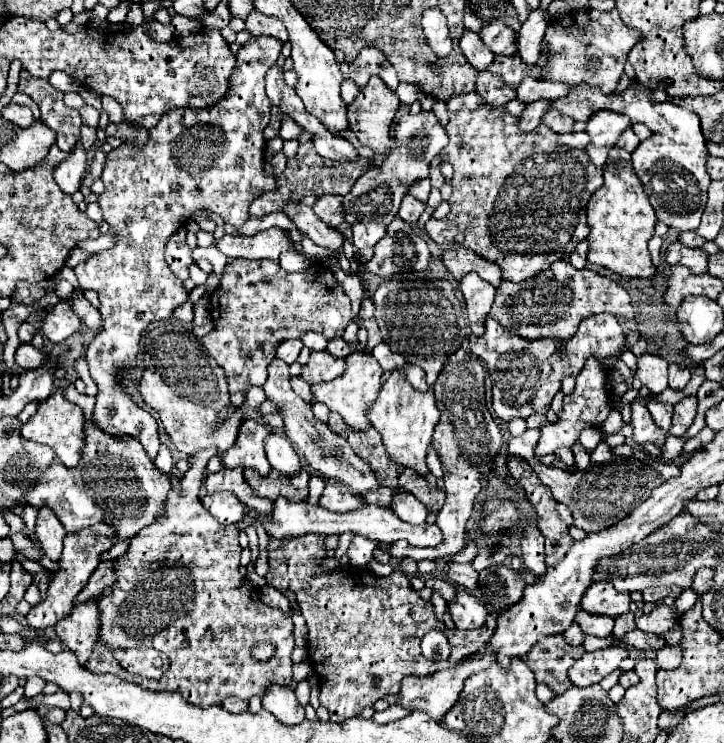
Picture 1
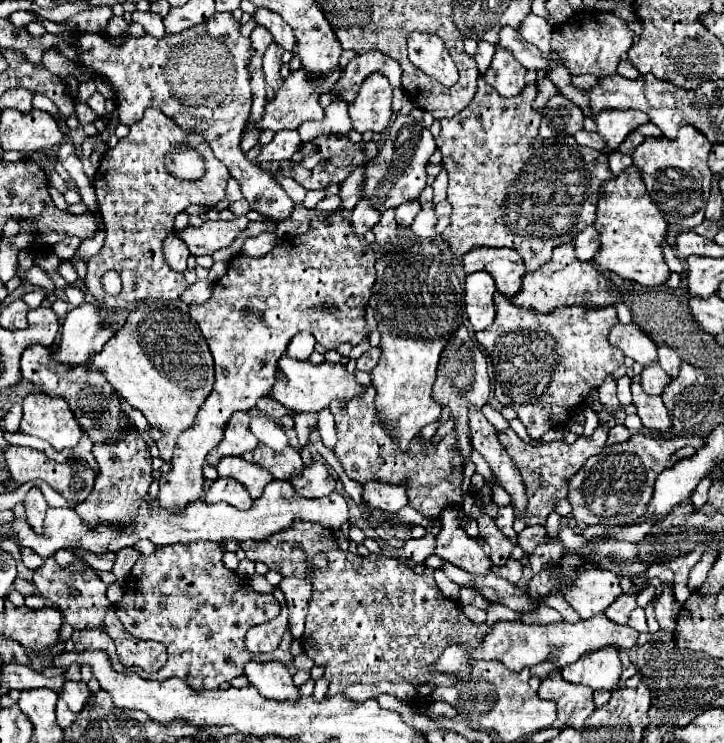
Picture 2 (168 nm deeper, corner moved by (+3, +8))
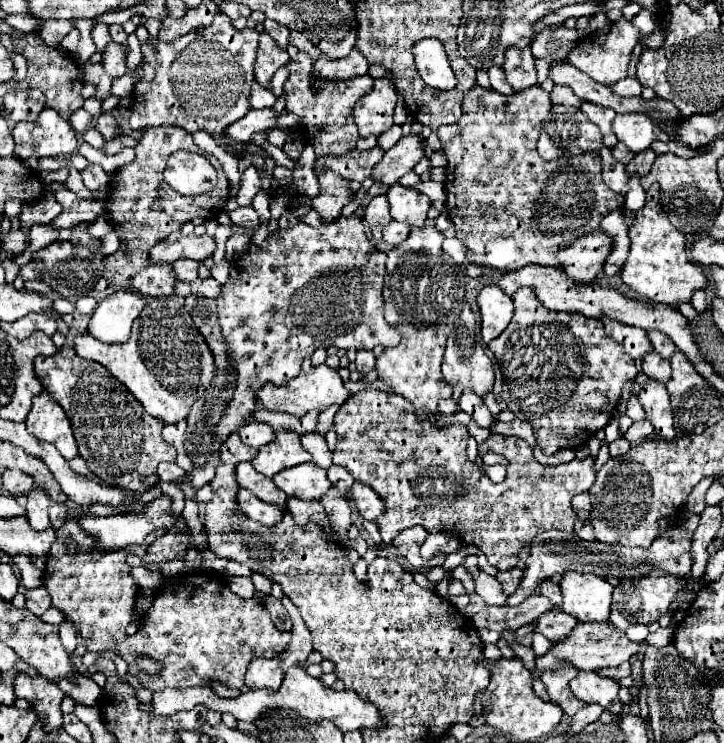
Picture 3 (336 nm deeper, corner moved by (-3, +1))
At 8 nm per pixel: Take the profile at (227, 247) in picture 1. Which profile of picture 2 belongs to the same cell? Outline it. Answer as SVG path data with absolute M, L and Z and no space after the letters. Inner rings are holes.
M247 216L235 218L233 222L207 220L199 228L187 226L185 230L179 232L179 236L187 244L187 248L193 256L207 256L207 254L211 256L215 250L231 246L235 242L235 238L247 230L247 226L249 226Z

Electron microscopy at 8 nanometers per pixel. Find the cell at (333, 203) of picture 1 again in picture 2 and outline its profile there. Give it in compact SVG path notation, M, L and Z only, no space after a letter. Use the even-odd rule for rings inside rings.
M359 166L347 178L347 182L341 184L339 196L341 196L341 212L343 214L349 214L355 208L355 204L359 202L359 198L361 198L361 184L363 184L363 166Z

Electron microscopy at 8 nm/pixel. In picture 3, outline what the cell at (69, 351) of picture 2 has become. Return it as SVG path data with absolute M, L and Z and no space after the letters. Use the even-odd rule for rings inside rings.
M119 289L105 297L89 321L89 333L105 343L125 343L131 333L131 323L137 319L147 299L137 291Z

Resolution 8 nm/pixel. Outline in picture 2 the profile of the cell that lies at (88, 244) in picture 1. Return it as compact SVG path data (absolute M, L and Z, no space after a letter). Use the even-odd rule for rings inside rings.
M71 236L71 238L65 238L65 240L61 240L59 244L55 244L53 252L55 252L61 260L69 260L69 258L75 254L75 250L77 250L79 244L81 244L81 240L79 240L77 236Z

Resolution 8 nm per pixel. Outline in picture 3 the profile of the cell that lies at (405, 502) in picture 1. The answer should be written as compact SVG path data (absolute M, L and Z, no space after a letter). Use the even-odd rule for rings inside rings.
M353 483L351 491L347 491L347 495L349 495L349 501L355 503L359 515L367 521L373 521L375 517L383 515L383 511L385 511L381 497L377 497L377 493L371 487L365 487L361 483Z

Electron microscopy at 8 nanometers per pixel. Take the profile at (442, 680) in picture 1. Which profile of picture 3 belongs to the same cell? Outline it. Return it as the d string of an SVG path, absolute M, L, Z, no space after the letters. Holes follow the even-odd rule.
M579 623L563 643L555 643L553 649L545 657L537 657L537 671L553 669L553 667L563 665L563 663L575 665L581 671L617 667L623 661L629 661L633 655L637 655L639 649L641 649L639 643L629 641L623 631L615 629L609 623Z

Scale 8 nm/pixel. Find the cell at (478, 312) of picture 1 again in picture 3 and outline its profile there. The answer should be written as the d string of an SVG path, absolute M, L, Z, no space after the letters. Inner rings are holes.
M489 285L479 293L479 311L481 311L481 335L489 343L503 333L513 317L513 299L505 295L497 285Z

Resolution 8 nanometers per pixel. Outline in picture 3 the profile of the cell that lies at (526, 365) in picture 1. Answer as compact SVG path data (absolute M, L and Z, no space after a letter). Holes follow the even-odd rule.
M531 287L515 291L513 301L515 315L509 327L489 343L489 349L503 373L501 397L515 417L533 425L535 437L545 455L553 455L561 449L583 447L589 437L613 419L621 391L627 381L635 379L637 367L633 359L625 355L623 347L605 335L599 319L585 319L585 315L569 315L567 311L549 311L543 303L539 303Z

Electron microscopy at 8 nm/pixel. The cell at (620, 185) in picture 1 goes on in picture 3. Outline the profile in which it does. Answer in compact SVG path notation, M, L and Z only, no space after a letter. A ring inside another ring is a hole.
M647 201L647 205L637 211L635 225L629 229L629 237L631 251L627 263L623 265L621 279L639 295L655 303L667 303L677 307L681 303L689 303L697 289L707 287L707 275L703 273L703 269L687 259L685 235L669 223L657 201Z

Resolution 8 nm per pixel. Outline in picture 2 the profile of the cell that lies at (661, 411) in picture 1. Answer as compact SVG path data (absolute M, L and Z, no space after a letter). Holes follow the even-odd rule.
M651 364L641 372L641 386L643 386L643 392L647 392L649 396L661 396L669 380L671 378L661 370L659 364Z

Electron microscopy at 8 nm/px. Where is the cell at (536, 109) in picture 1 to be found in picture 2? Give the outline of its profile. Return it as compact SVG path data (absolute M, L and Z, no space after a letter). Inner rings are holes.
M541 80L541 82L537 84L535 110L541 110L541 108L547 104L547 100L549 100L553 94L557 94L557 88L555 88L555 84L553 84L551 80Z

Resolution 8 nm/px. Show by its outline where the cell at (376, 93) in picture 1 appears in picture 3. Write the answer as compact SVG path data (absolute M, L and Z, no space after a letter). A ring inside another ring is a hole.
M375 79L371 93L363 95L353 107L353 119L361 137L381 135L393 125L393 111L397 105L395 85L387 79Z

